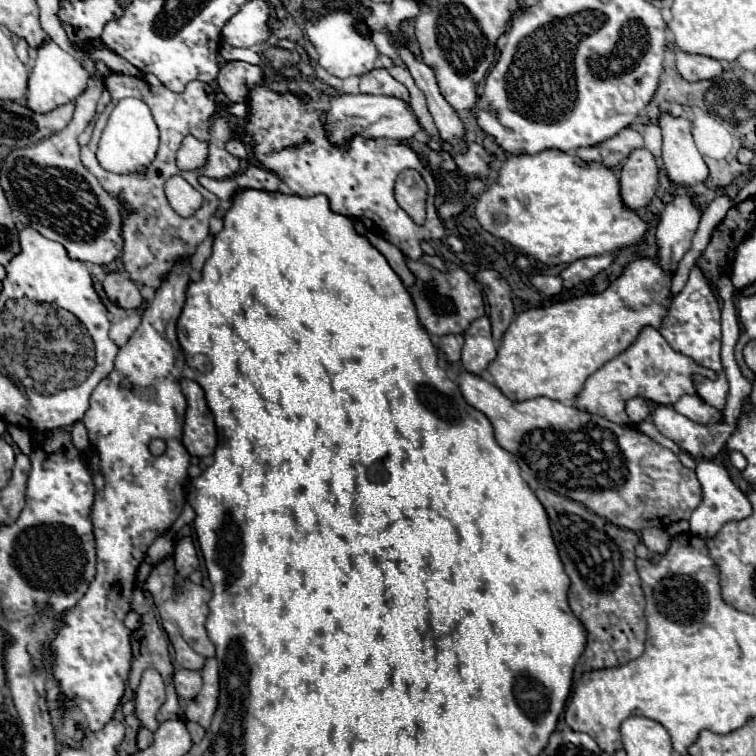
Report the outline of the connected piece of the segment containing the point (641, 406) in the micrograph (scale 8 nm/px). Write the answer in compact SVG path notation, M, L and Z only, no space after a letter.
M633 397L625 403L625 411L631 419L631 423L641 423L647 415L649 415L649 407L647 407L647 401L643 397Z

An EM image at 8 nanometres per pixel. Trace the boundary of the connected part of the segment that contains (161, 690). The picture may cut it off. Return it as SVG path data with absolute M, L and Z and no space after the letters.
M147 669L141 677L137 695L135 695L135 715L141 721L143 727L147 727L149 731L157 731L159 721L155 719L159 707L165 701L165 685L161 675L155 669Z

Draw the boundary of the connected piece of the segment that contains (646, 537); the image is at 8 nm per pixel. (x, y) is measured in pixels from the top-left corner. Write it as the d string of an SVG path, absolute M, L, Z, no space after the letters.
M651 527L651 529L645 529L641 533L641 541L645 543L645 547L657 555L663 555L667 551L669 539L671 539L669 533L665 529L659 529L659 527Z

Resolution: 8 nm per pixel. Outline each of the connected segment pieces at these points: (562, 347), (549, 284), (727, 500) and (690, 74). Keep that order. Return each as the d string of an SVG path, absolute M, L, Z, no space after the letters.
M639 259L629 263L625 273L599 295L581 295L519 313L503 333L497 357L487 367L493 383L511 401L547 397L573 403L587 377L625 351L643 327L659 329L671 305L669 287L671 275L659 267L657 259Z
M533 275L533 277L531 277L531 283L533 283L533 287L537 287L539 291L543 291L545 295L557 295L557 293L561 293L561 289L563 289L561 279L559 279L559 277L553 277L553 275Z
M701 459L701 461L697 461L695 473L697 473L697 479L701 483L703 499L701 499L699 507L693 511L693 515L689 519L693 535L703 537L703 539L711 539L725 523L729 523L729 521L741 521L741 519L745 519L745 517L751 515L751 503L749 503L749 499L733 485L733 481L729 479L727 471L721 465L715 465L713 461Z
M679 49L675 51L675 63L681 77L691 83L701 81L701 79L713 79L723 71L717 59L711 59L705 55L691 55Z

